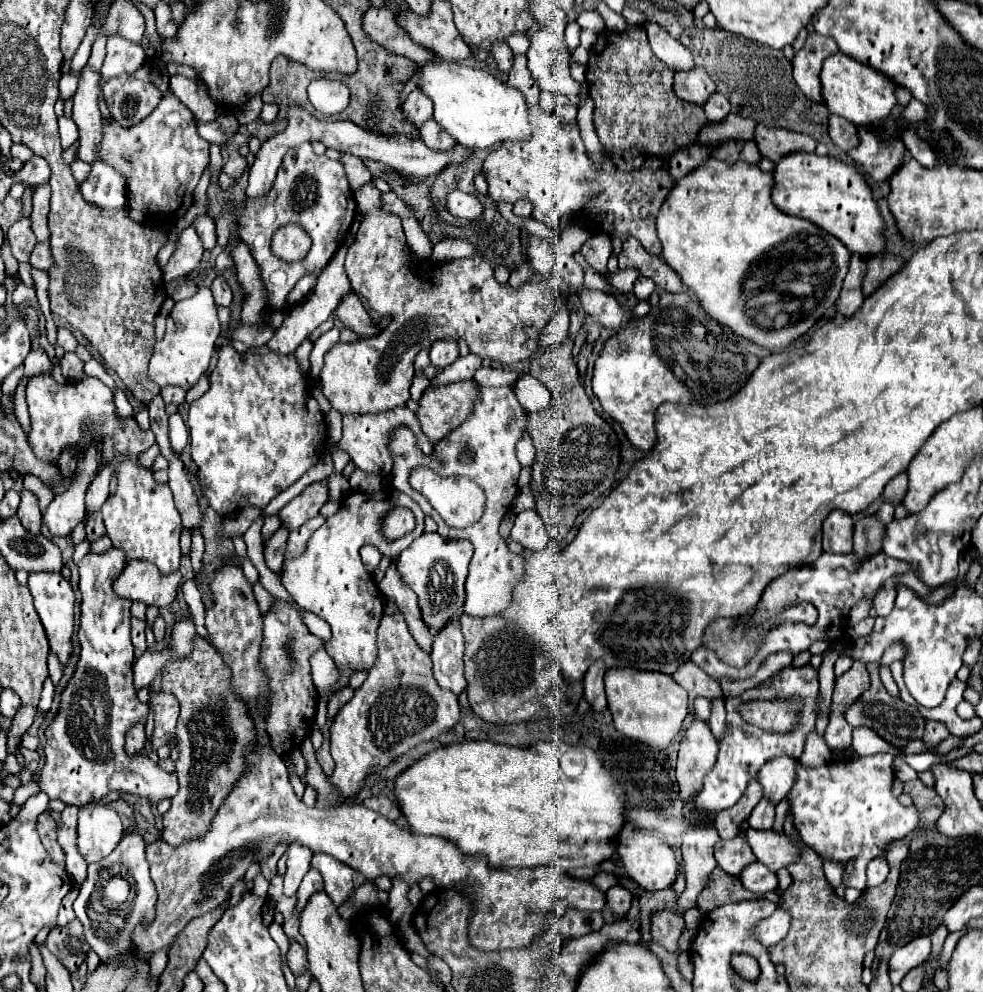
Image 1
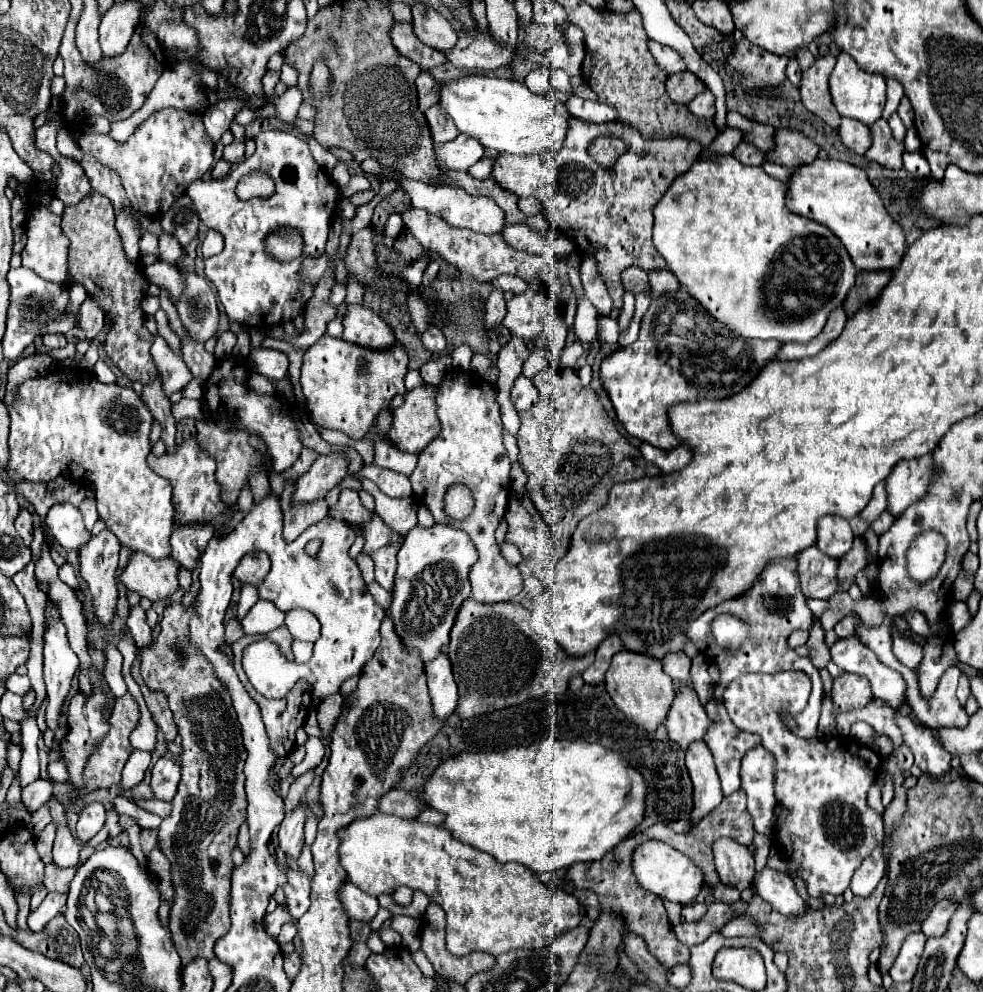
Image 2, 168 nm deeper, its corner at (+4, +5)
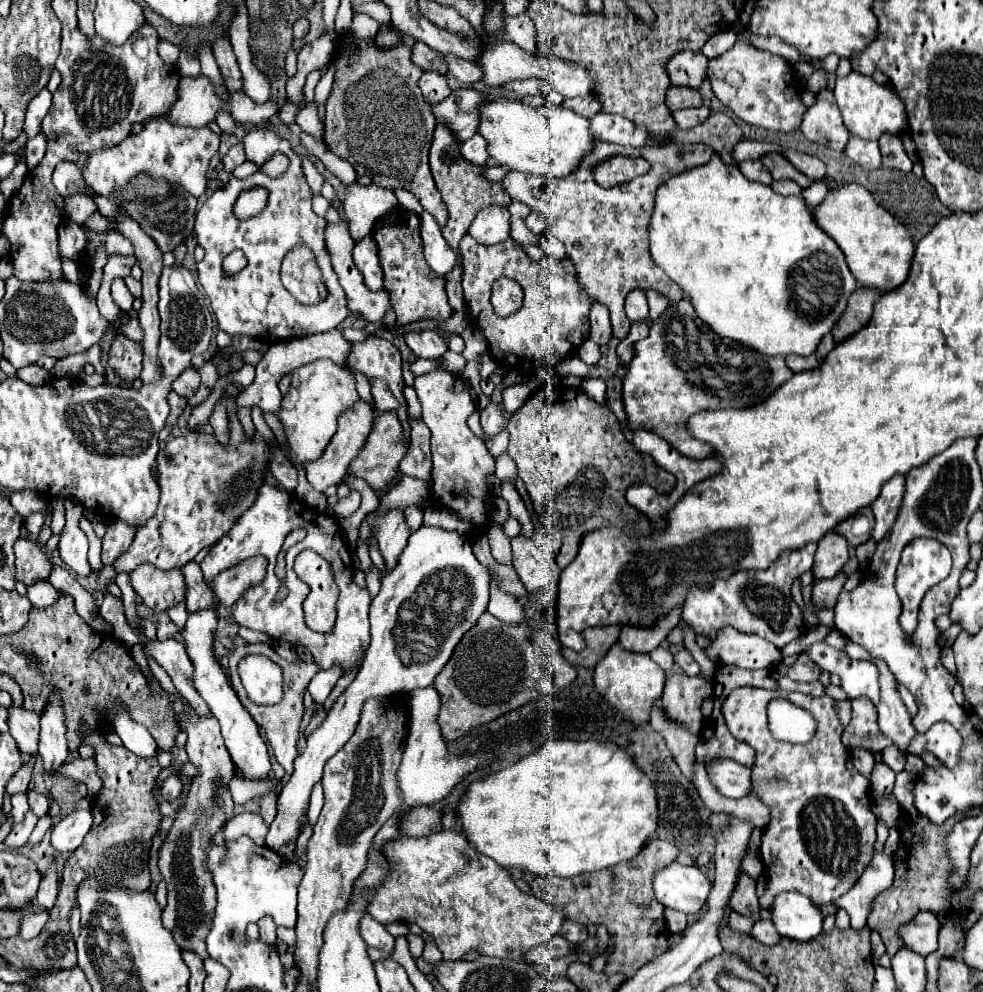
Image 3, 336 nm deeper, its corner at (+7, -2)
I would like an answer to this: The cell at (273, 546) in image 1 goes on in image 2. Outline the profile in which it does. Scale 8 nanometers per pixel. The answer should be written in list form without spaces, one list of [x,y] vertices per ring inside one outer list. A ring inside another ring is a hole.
[[[265,552],[251,553],[241,559],[241,563],[235,569],[235,577],[239,581],[251,583],[251,585],[261,585],[265,575],[271,569],[271,559]]]

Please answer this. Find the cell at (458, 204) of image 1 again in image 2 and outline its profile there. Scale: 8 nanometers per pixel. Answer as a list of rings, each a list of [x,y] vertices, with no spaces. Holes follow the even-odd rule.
[[[405,179],[401,183],[401,187],[411,197],[413,207],[419,207],[419,209],[425,209],[433,215],[439,215],[441,219],[445,219],[453,227],[463,227],[463,229],[471,229],[471,231],[479,231],[479,233],[499,233],[505,225],[505,213],[489,197],[465,195],[465,191],[457,191],[457,187],[449,187],[449,185],[435,187],[435,185],[425,185],[425,183],[413,181],[413,179]]]

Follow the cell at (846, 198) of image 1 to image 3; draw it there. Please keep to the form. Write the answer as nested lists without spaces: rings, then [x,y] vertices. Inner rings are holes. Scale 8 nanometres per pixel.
[[[842,184],[828,192],[826,200],[812,208],[818,226],[840,246],[848,268],[860,286],[870,286],[882,292],[896,290],[910,272],[914,258],[914,242],[904,224],[900,224],[888,210],[884,210],[874,196],[858,184]]]

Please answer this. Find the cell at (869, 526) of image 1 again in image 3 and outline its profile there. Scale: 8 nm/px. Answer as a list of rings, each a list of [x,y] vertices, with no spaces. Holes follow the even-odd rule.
[[[836,574],[832,580],[816,580],[812,588],[812,604],[816,608],[834,608],[844,582],[844,574]]]

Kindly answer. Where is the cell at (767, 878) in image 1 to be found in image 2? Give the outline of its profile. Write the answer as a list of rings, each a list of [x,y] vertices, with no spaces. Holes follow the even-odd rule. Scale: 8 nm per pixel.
[[[765,867],[753,877],[753,889],[771,907],[783,915],[799,915],[807,909],[807,903],[797,895],[793,879],[787,873]]]

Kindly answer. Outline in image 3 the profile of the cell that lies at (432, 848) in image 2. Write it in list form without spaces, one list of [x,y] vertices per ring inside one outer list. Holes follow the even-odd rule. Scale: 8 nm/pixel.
[[[442,830],[426,838],[402,836],[388,844],[386,854],[394,862],[392,872],[368,904],[368,914],[384,926],[392,922],[418,924],[436,940],[444,960],[460,960],[470,950],[476,950],[482,956],[518,960],[526,954],[526,950],[540,946],[556,936],[564,924],[564,912],[554,910],[540,898],[518,890],[506,868],[474,850],[466,836],[456,830]]]

